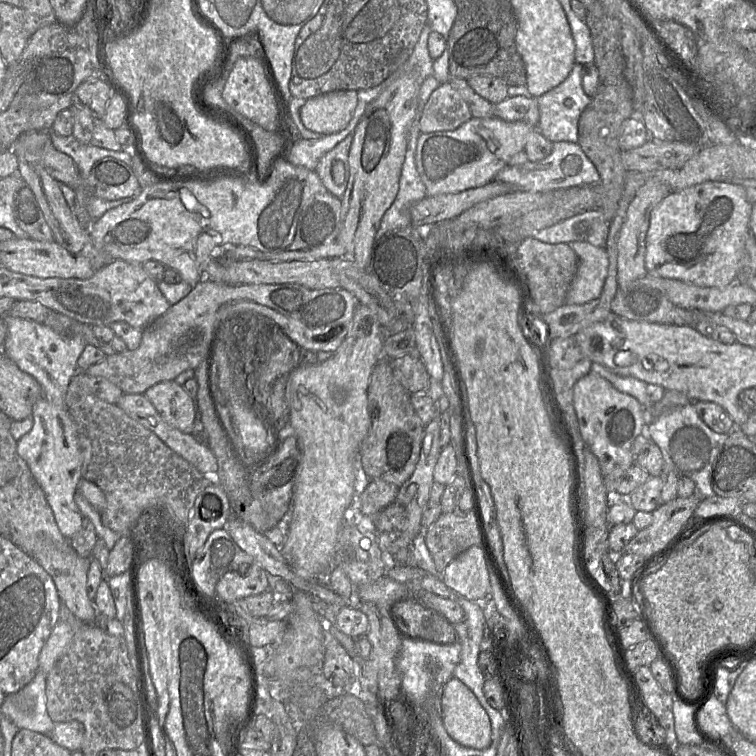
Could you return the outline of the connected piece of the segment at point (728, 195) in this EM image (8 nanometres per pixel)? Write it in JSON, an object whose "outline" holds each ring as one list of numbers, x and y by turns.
{"outline":[[706,181,671,191,650,214,645,241,648,273,700,287,734,283,750,234,752,205,744,187,730,182]]}

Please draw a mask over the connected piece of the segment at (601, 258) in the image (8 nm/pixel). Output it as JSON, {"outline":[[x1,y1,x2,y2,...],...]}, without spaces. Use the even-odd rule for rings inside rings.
{"outline":[[588,242,568,243,578,258,578,267,565,297,565,304,579,305,598,298,608,273,609,259,605,248]]}

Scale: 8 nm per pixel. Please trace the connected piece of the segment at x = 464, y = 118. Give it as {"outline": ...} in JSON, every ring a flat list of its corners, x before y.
{"outline":[[449,82,440,84,425,103,421,117,421,133,455,130,472,118,470,109]]}

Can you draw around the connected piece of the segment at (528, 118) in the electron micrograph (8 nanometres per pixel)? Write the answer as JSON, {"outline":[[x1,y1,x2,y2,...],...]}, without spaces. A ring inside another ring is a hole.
{"outline":[[508,96,503,101,493,104,493,116,508,122,522,121,537,126,539,108,537,99,525,96]]}

